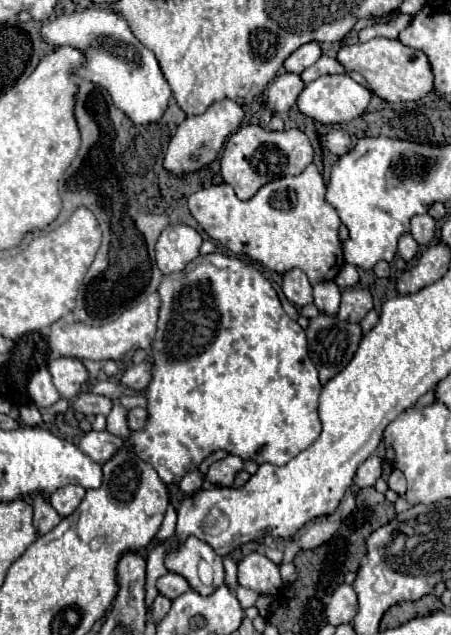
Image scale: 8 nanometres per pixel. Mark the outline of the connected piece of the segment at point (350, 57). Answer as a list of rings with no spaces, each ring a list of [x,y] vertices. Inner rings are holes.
[[[376,37],[370,39],[368,43],[342,45],[338,51],[338,61],[348,71],[358,71],[368,81],[372,93],[376,93],[380,99],[388,103],[416,101],[432,91],[432,69],[428,57],[418,49],[410,49],[402,45],[400,41]]]

